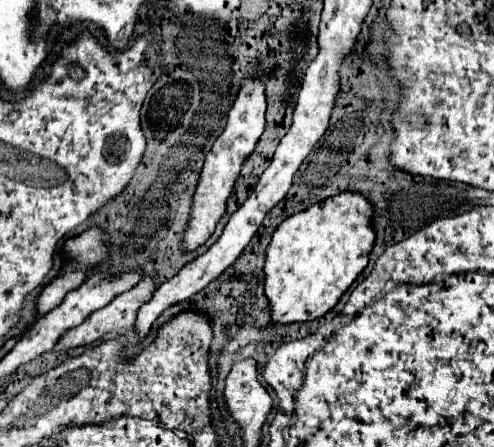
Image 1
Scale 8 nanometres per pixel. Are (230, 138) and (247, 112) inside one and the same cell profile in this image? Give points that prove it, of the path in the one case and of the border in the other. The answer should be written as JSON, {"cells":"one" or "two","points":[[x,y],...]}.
{"cells":"one","points":[[246,127]]}

